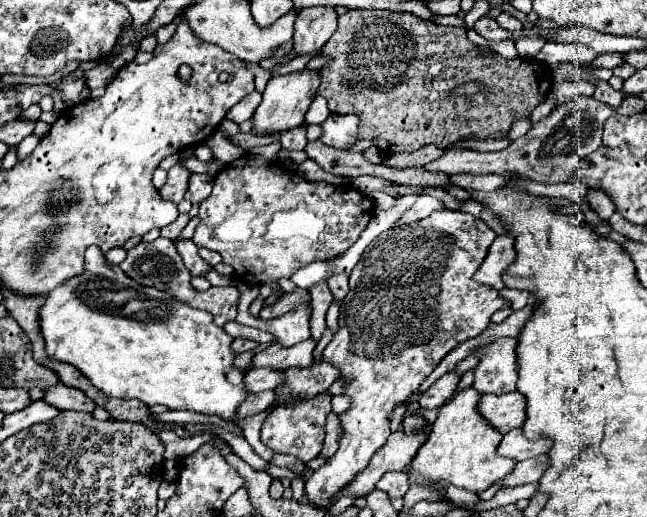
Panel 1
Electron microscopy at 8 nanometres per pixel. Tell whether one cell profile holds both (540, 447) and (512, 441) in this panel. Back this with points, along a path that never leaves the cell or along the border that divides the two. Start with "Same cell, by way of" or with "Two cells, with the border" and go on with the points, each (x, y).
Same cell, by way of (526, 445)

